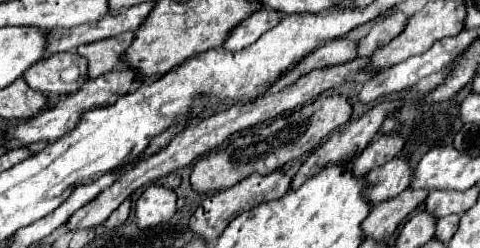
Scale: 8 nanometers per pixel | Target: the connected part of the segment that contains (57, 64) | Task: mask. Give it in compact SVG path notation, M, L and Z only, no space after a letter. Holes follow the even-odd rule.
M66 51L66 53L54 53L50 57L40 59L34 67L26 69L26 83L40 93L58 93L58 95L68 95L74 93L80 87L80 81L86 79L86 59L76 55L74 51ZM76 65L80 69L80 77L74 83L62 83L60 73L62 69Z

